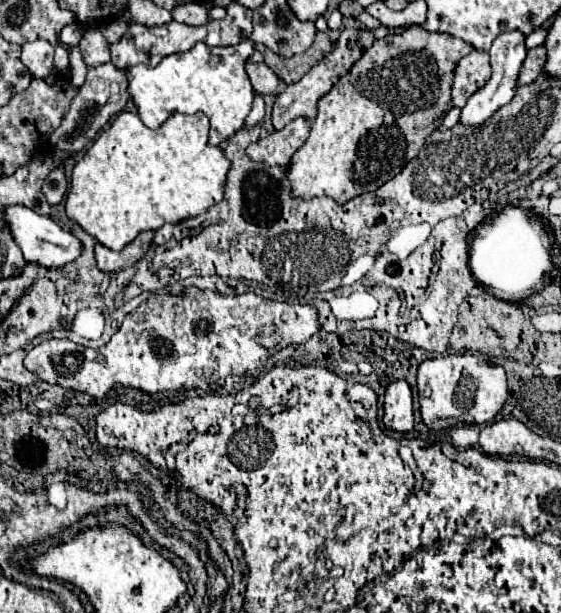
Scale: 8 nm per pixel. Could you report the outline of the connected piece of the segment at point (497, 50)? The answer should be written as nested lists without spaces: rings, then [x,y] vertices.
[[[508,31],[508,33],[502,33],[496,37],[496,41],[492,43],[490,47],[490,65],[492,65],[492,77],[490,81],[478,89],[470,99],[468,103],[464,105],[462,109],[462,115],[460,115],[460,123],[466,125],[466,127],[472,127],[472,125],[482,125],[492,113],[496,113],[502,105],[510,103],[510,99],[514,97],[516,93],[516,79],[518,79],[518,69],[522,67],[526,59],[526,47],[524,47],[524,35],[520,31]]]

